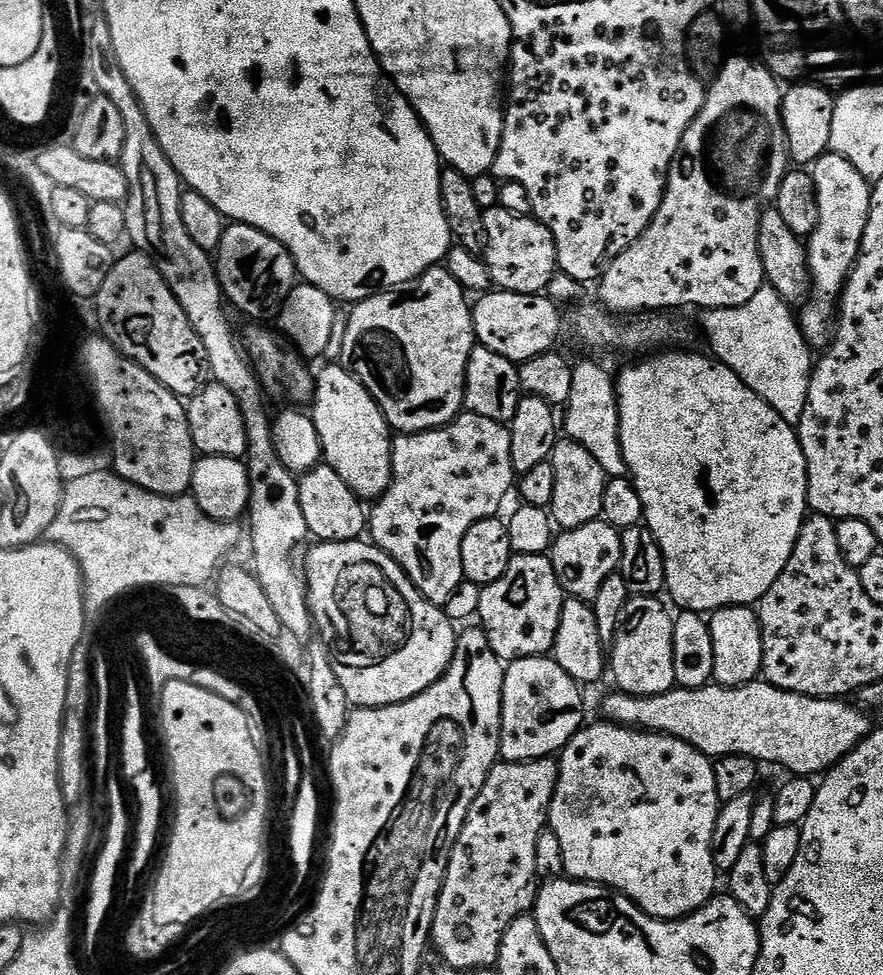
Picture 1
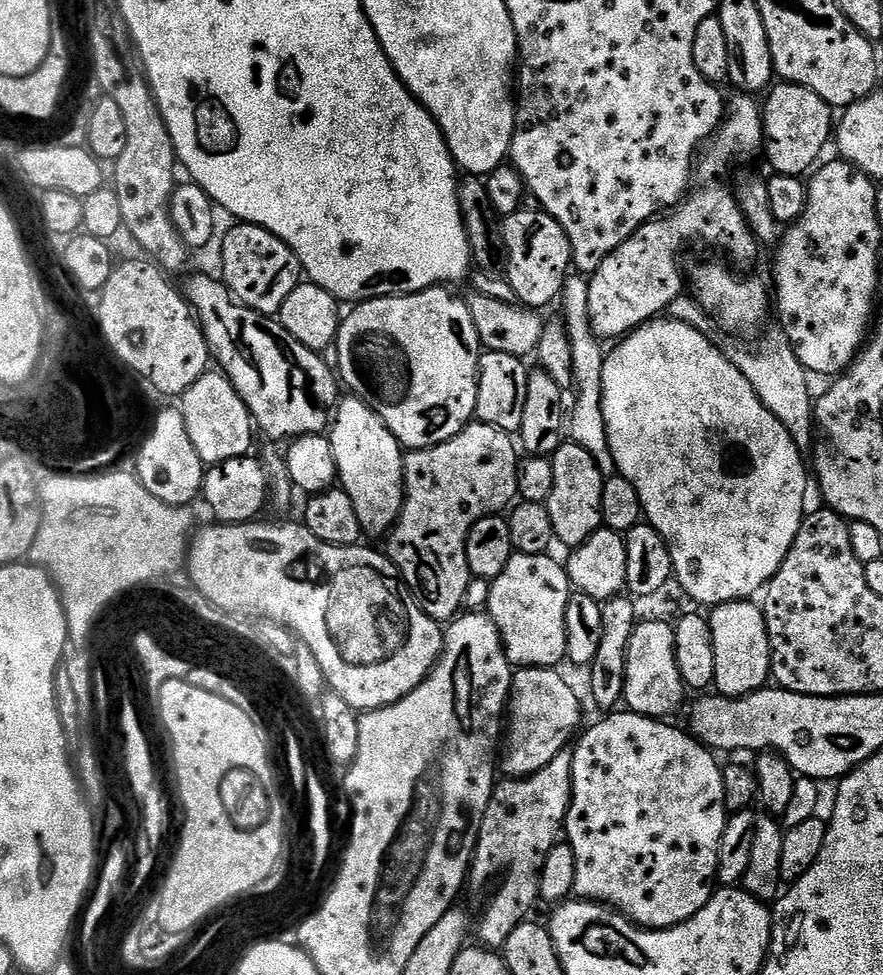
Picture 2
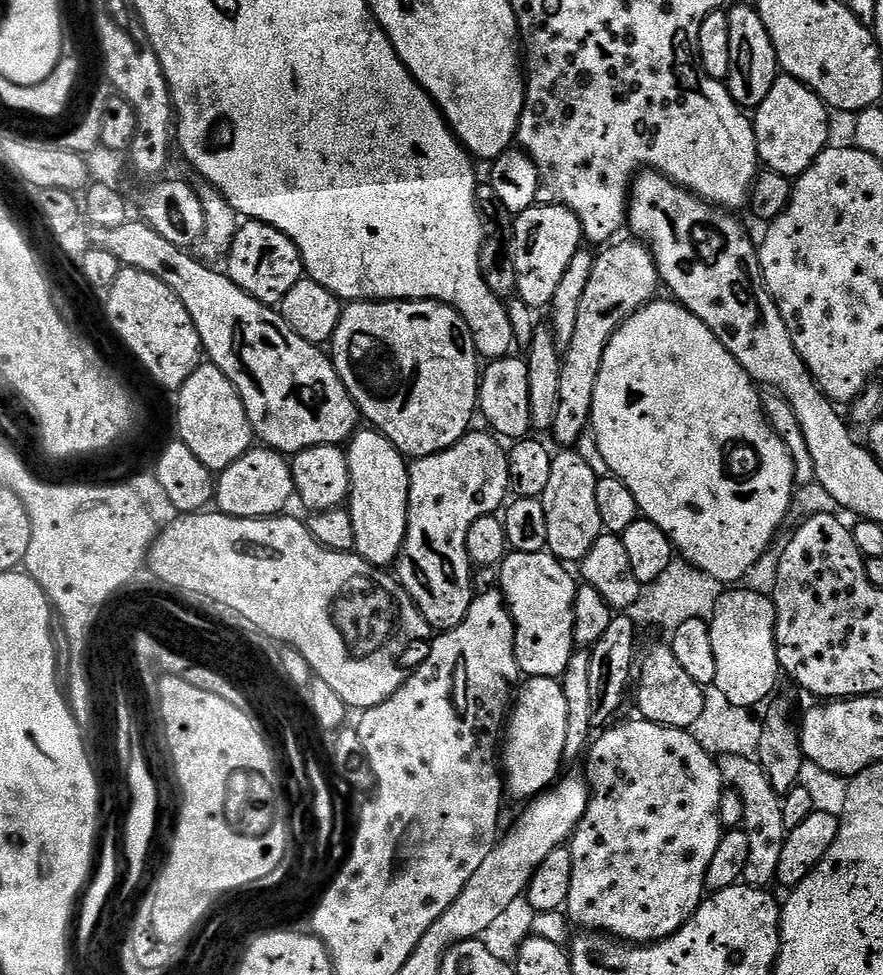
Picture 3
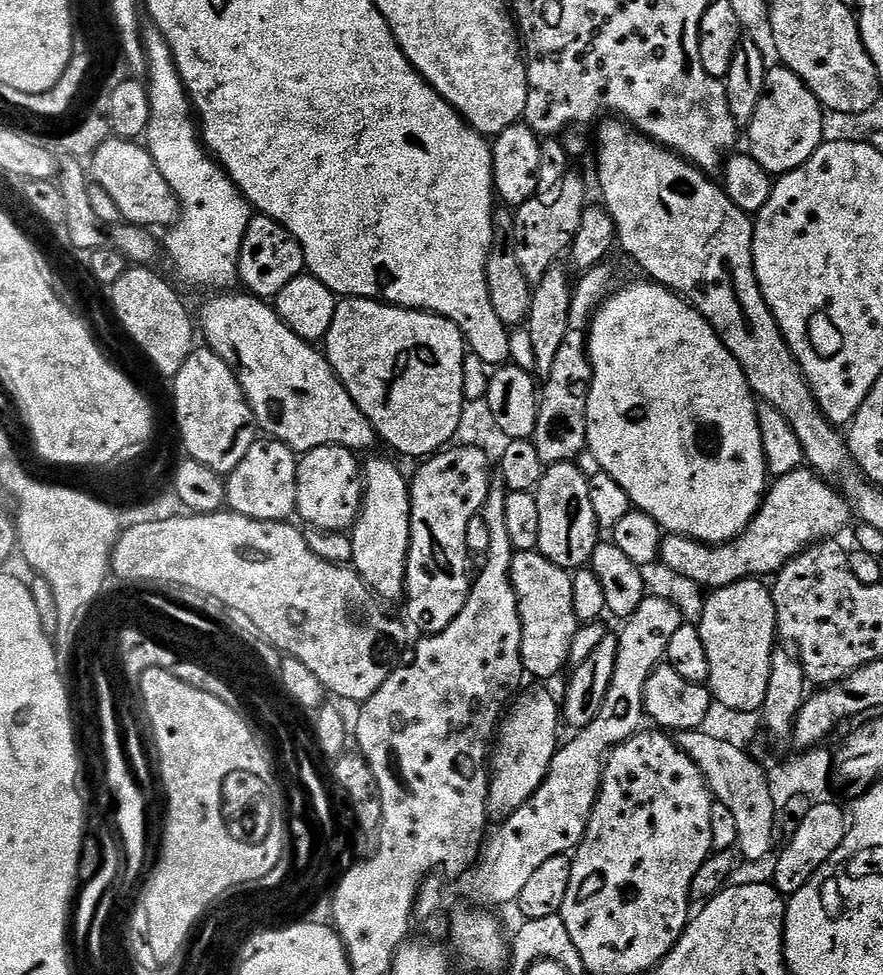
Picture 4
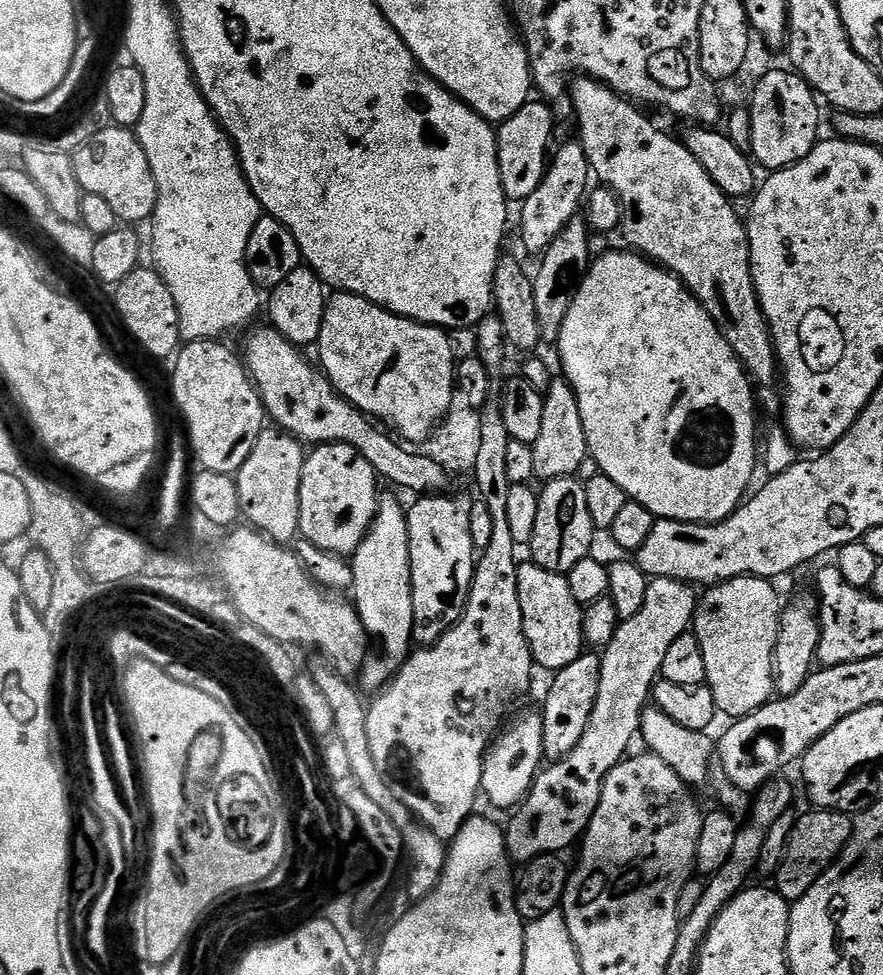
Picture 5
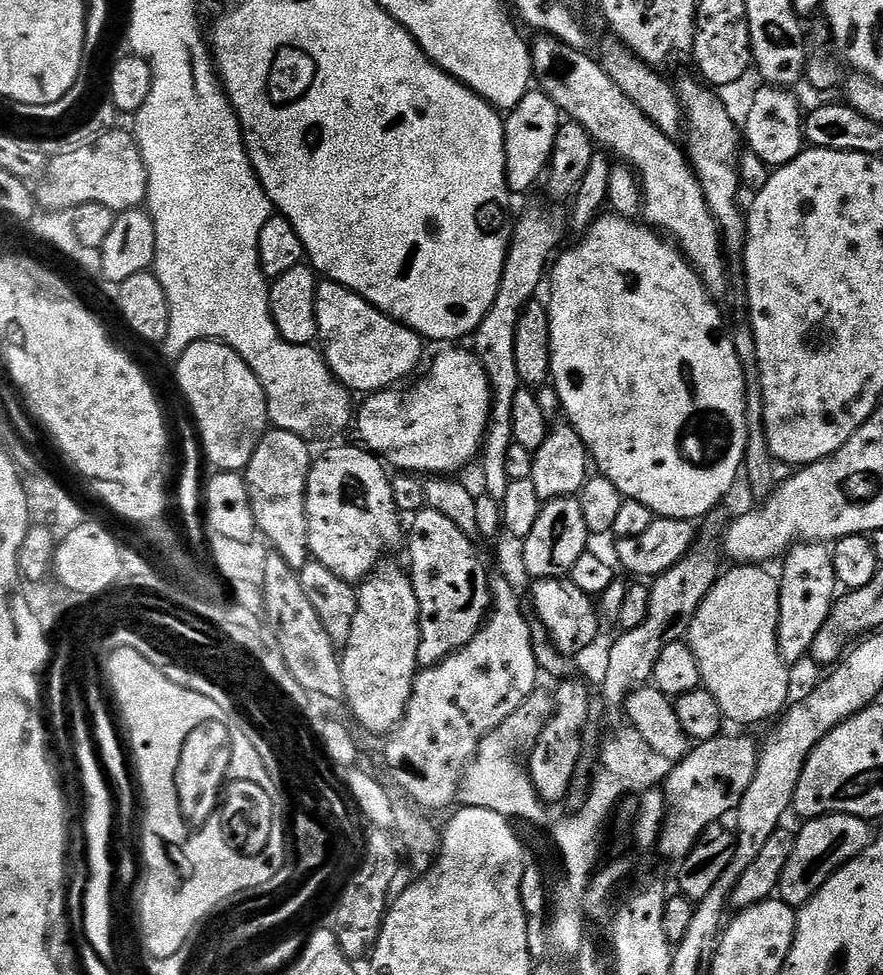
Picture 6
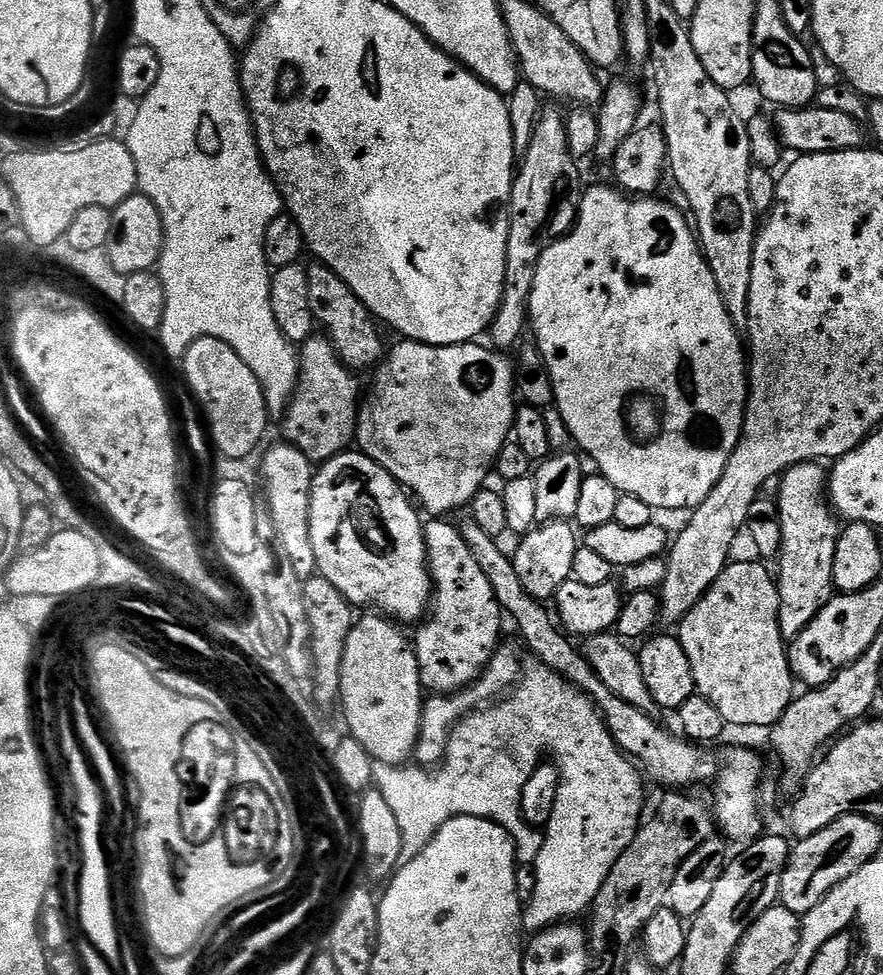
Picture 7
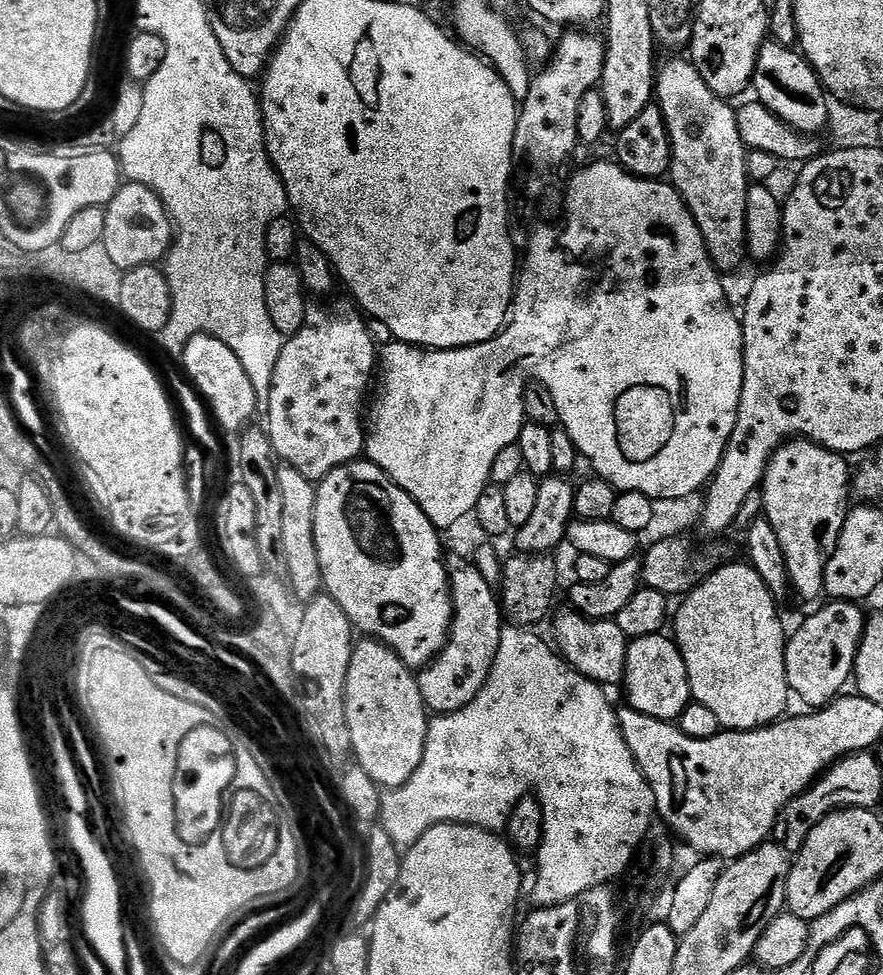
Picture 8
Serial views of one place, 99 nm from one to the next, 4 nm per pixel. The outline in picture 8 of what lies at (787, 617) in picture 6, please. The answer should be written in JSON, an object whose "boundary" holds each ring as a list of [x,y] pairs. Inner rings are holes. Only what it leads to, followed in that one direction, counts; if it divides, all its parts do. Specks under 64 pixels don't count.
{"boundary":[[[797,438],[788,441],[770,458],[768,468],[764,472],[762,493],[764,492],[763,515],[774,526],[778,533],[778,542],[782,542],[782,554],[786,554],[788,577],[792,580],[795,595],[804,600],[816,600],[825,595],[824,575],[832,551],[840,537],[844,518],[849,511],[848,488],[850,492],[850,472],[848,464],[839,452],[831,452],[812,440]]]}

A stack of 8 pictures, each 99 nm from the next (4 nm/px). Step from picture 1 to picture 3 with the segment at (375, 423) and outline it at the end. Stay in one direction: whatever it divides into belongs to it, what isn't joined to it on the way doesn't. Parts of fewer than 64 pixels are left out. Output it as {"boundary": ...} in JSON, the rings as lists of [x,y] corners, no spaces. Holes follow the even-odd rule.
{"boundary":[[[375,430],[357,431],[356,435],[348,441],[346,445],[346,455],[348,458],[348,469],[350,470],[350,491],[346,501],[346,507],[350,518],[354,522],[354,551],[356,555],[361,556],[366,562],[370,562],[373,568],[387,569],[389,566],[395,565],[400,559],[400,551],[404,545],[406,538],[406,526],[408,525],[408,495],[410,494],[410,478],[408,477],[408,470],[410,467],[409,461],[396,449],[394,445],[388,441],[381,432]]]}

